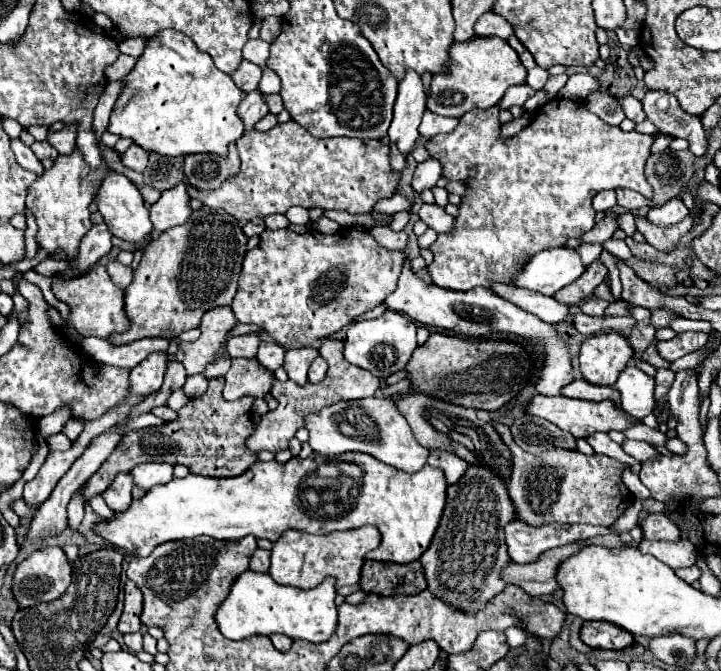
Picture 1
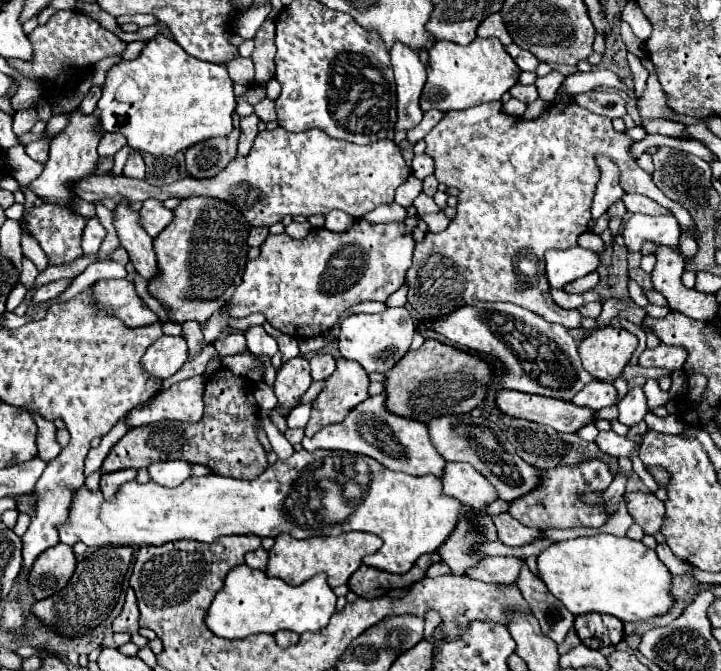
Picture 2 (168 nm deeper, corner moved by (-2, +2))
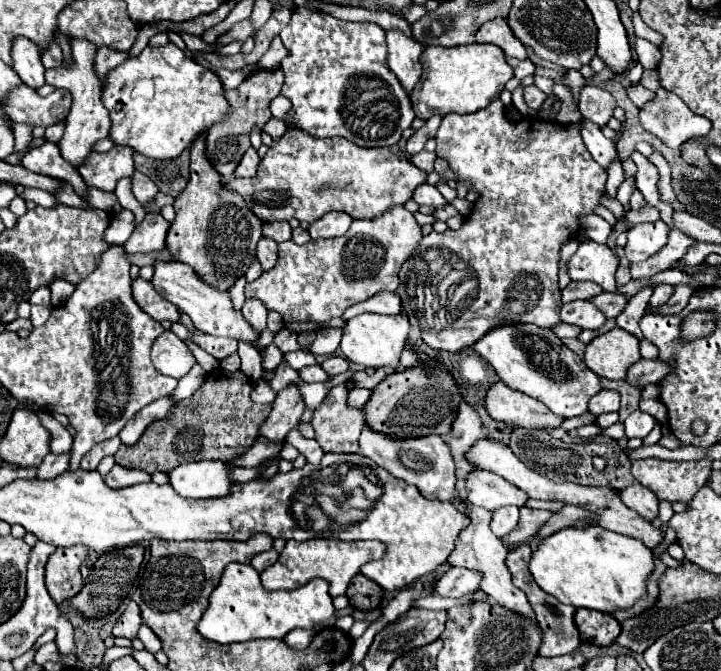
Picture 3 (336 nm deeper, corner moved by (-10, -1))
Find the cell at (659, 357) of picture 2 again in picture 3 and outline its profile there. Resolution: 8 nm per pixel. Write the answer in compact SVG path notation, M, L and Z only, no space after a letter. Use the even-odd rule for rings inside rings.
M641 359L641 361L637 361L635 365L631 365L631 367L627 369L625 381L627 381L629 385L641 389L641 387L645 387L645 385L649 385L649 383L661 381L661 379L669 373L669 369L671 369L671 365L669 365L669 363L663 363L663 361L659 361L659 359L653 359L653 361Z

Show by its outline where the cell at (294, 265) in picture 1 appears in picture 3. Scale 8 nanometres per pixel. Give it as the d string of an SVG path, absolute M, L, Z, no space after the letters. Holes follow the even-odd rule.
M395 205L387 209L387 213L375 217L375 221L355 219L349 231L341 237L331 239L311 239L305 245L295 245L293 241L285 241L279 245L277 265L263 273L257 281L247 283L245 295L259 297L269 311L281 313L283 321L329 321L333 317L341 317L343 311L355 303L361 303L373 297L379 291L395 291L399 287L399 269L415 251L421 239L421 227L415 217L403 207Z

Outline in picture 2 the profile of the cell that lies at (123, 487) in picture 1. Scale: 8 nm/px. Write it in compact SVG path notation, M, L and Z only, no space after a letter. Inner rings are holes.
M127 468L127 470L103 474L101 476L101 494L105 498L115 498L115 494L119 492L119 486L123 486L125 482L135 480L135 476L137 476L137 470L135 468Z

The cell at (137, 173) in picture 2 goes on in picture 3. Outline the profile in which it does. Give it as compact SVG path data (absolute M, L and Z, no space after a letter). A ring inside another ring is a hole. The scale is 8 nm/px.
M135 171L131 179L133 179L133 195L137 197L137 201L139 201L141 205L151 203L151 201L155 199L155 195L159 193L159 191L157 191L157 185L155 185L147 175Z

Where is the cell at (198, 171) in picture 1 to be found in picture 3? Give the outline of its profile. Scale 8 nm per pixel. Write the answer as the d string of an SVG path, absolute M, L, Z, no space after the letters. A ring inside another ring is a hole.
M275 69L275 71L253 71L237 89L225 89L225 97L231 105L231 113L227 115L227 121L221 121L219 125L213 125L207 131L207 157L211 161L211 165L229 181L233 179L233 171L239 165L243 153L251 147L249 143L249 135L253 131L253 127L263 127L267 119L271 119L271 111L269 111L269 103L273 97L277 97L281 93L281 85L283 85L283 71Z

